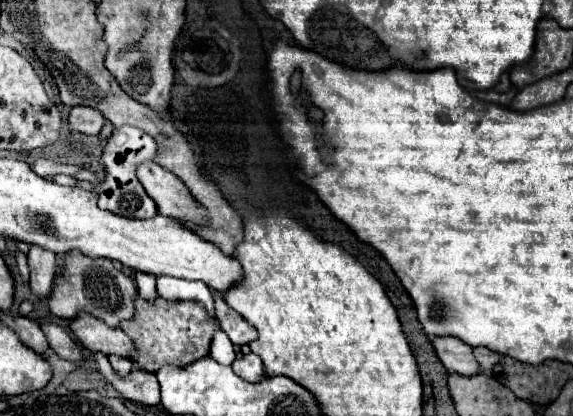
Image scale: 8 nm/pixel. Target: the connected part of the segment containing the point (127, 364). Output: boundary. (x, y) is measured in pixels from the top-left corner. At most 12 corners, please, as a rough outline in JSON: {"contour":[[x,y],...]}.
{"contour":[[108,356],[118,376],[128,376],[134,368],[130,358]]}

